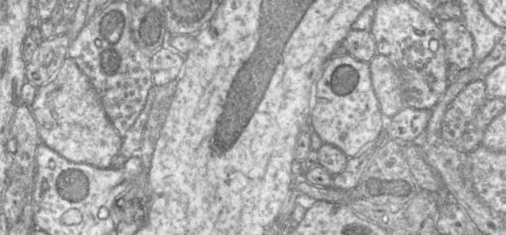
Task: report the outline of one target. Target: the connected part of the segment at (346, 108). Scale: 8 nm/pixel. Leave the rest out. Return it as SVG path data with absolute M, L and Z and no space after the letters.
M349 54L332 58L317 82L310 117L310 126L322 142L336 146L348 158L354 157L374 144L385 130L386 119L373 90L369 63Z

